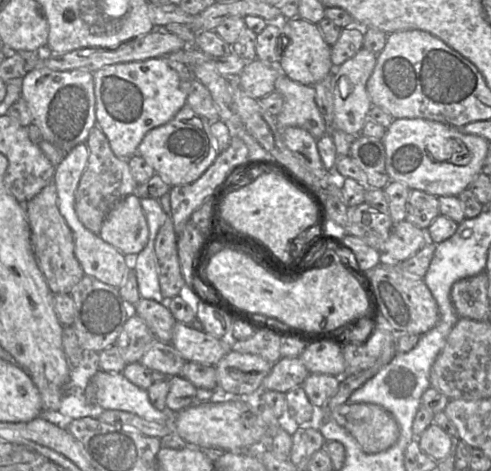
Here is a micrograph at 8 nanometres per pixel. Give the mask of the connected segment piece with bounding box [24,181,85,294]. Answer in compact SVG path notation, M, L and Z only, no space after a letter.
M54 181L24 204L31 229L31 241L40 270L53 294L70 294L85 273L75 256L74 236L58 208L58 195Z

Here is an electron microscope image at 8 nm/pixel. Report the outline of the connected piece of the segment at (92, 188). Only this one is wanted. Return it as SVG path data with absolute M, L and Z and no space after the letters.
M98 125L91 129L85 143L89 149L89 158L76 189L75 210L82 224L93 233L99 234L112 207L124 197L133 194L139 184L131 173L128 159L120 159L113 153L108 138Z

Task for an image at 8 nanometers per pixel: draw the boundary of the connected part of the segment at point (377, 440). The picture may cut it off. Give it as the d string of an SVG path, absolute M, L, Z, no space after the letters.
M341 404L328 413L328 418L344 427L368 454L387 450L400 435L394 416L378 404Z

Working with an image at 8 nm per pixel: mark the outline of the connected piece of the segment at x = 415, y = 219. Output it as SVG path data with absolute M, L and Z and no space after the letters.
M411 189L406 203L405 220L427 231L432 221L439 215L437 196L422 190Z

